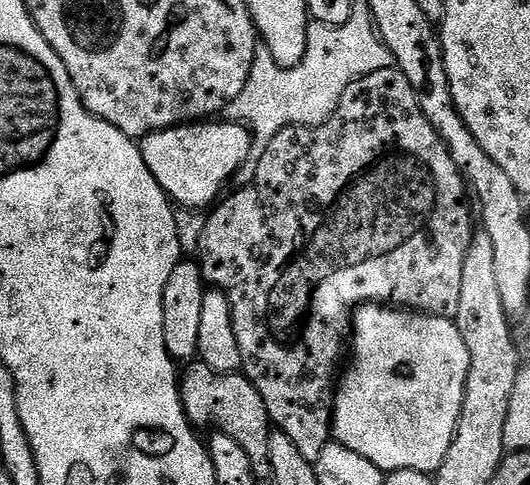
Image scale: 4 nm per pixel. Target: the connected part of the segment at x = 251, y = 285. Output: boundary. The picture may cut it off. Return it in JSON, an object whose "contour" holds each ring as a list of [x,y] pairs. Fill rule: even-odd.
{"contour":[[[396,66],[384,67],[367,77],[356,79],[343,93],[339,105],[325,123],[317,127],[283,129],[260,155],[261,160],[257,163],[253,184],[235,192],[230,199],[222,198],[208,212],[209,220],[204,220],[201,228],[199,274],[210,288],[224,293],[227,297],[235,341],[241,354],[241,371],[263,397],[270,424],[276,430],[287,433],[287,437],[291,437],[295,444],[295,449],[299,449],[299,453],[309,463],[316,465],[319,453],[323,453],[325,446],[331,442],[335,398],[333,370],[341,359],[341,346],[344,343],[346,346],[347,336],[351,331],[351,312],[372,301],[378,305],[396,305],[414,313],[456,320],[459,313],[459,285],[463,283],[463,261],[473,241],[475,228],[473,219],[469,216],[469,207],[465,204],[467,184],[461,178],[457,166],[453,164],[453,159],[450,158],[437,131],[427,121],[411,81],[407,81],[407,77],[403,77],[403,73],[398,71]]]}

